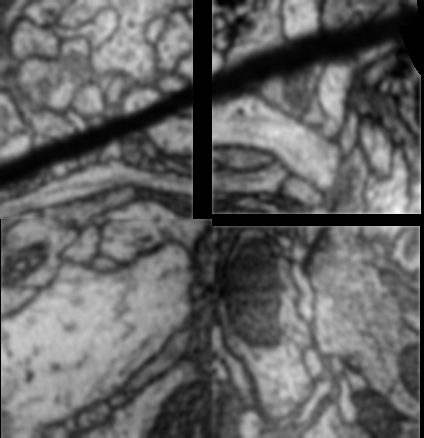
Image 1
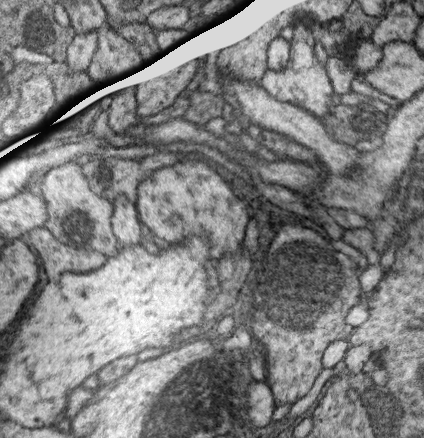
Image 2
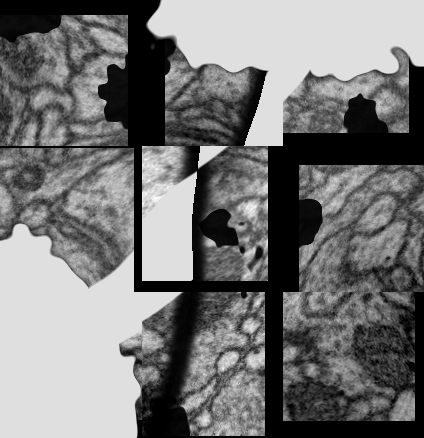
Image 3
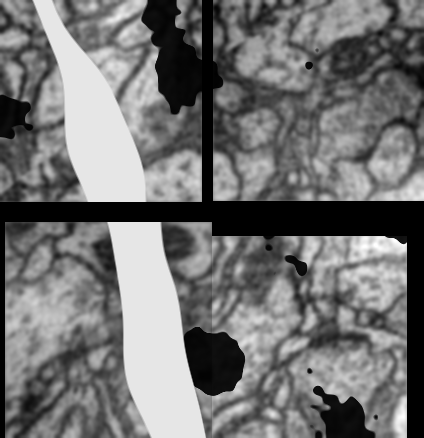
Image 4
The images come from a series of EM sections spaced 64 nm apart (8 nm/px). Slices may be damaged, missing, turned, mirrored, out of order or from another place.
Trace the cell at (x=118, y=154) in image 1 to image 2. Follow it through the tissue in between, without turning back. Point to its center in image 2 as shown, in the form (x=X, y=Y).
(x=181, y=106)

